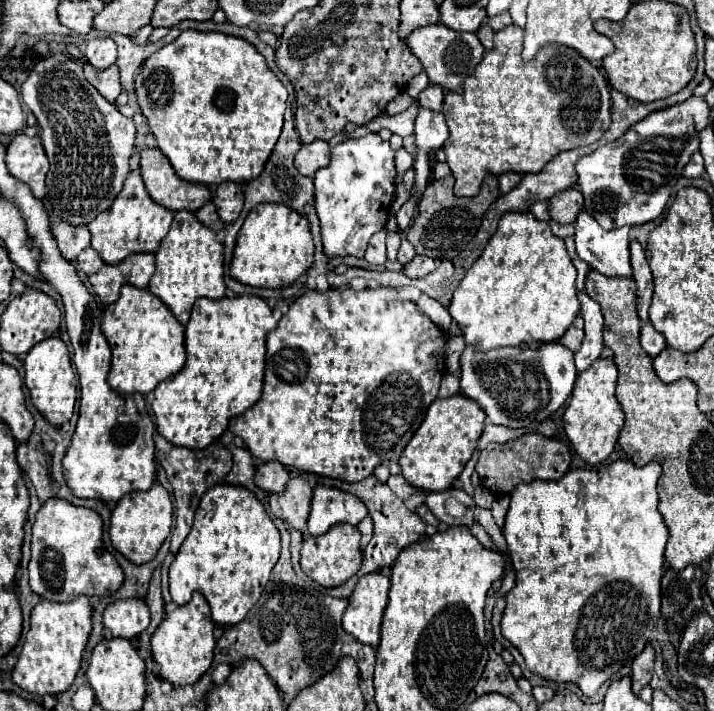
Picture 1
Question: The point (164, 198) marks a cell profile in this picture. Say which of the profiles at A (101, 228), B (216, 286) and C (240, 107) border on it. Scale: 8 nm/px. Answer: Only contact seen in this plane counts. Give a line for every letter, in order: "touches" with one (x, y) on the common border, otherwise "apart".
A: touches (150, 195)
B: touches (185, 209)
C: touches (176, 172)

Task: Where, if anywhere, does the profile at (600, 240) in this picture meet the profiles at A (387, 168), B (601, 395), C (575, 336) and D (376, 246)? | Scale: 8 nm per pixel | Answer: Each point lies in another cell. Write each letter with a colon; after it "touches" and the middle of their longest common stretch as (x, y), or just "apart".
A: apart
B: apart
C: apart
D: apart

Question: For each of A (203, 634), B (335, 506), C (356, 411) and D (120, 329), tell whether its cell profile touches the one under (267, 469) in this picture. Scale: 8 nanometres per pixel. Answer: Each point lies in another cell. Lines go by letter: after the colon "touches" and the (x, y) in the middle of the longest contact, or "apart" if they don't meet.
A: apart
B: apart
C: touches (278, 461)
D: apart

